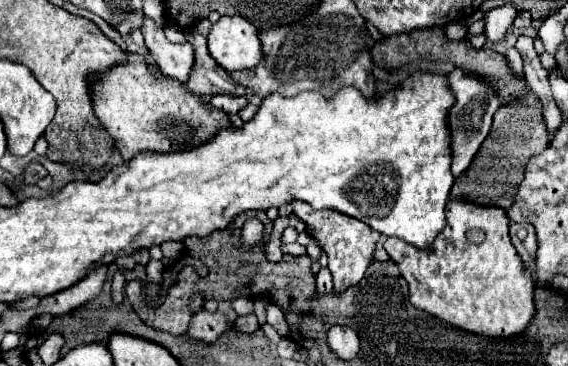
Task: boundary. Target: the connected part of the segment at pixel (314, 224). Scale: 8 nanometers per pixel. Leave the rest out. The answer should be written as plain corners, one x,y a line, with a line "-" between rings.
295,200
291,204
293,204
293,214
297,214
307,224
307,232
319,240
321,248
329,256
329,270
333,274
333,290
343,292
349,286
355,286
363,278
381,234
375,232
371,226
363,224
361,220
347,216
343,212
337,212
337,210
331,210
331,208
313,210
311,204
303,200

